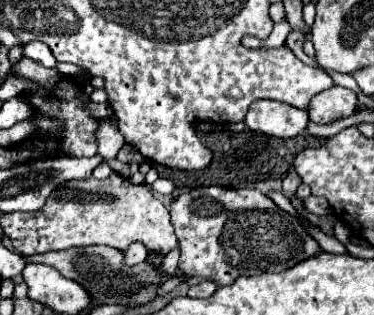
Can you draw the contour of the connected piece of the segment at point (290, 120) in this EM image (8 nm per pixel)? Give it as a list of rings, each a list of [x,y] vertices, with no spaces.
[[[255,101],[245,117],[245,125],[251,131],[291,139],[305,131],[309,115],[291,105],[281,105],[279,101]]]

